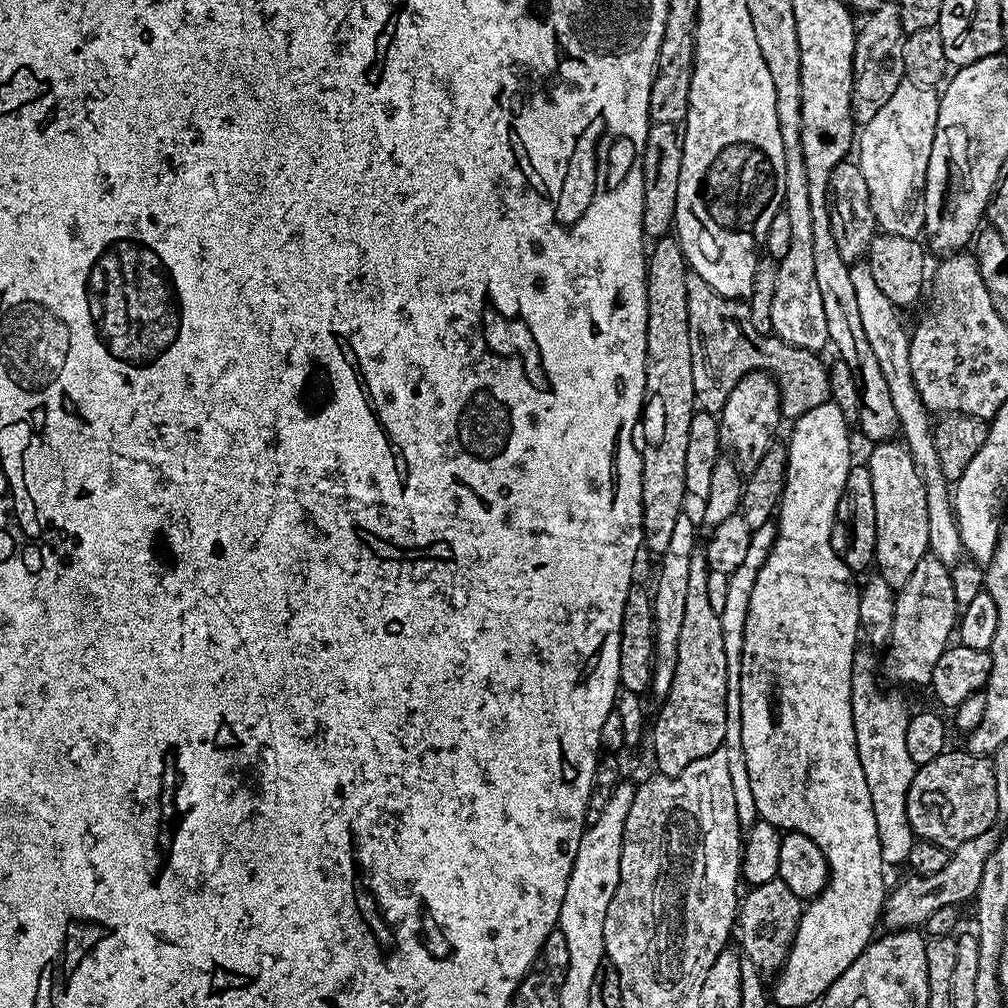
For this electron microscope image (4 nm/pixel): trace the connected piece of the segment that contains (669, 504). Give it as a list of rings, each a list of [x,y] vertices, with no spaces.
[[[669,234],[661,240],[655,241],[651,247],[648,261],[648,289],[646,290],[646,306],[648,317],[646,318],[646,386],[644,387],[644,406],[642,409],[642,436],[644,432],[644,444],[642,440],[642,451],[640,461],[642,462],[642,522],[644,523],[643,547],[653,552],[656,558],[663,556],[666,546],[670,546],[670,538],[674,535],[674,526],[678,526],[678,518],[685,511],[684,500],[688,496],[686,490],[686,446],[690,443],[690,422],[692,413],[697,411],[696,391],[694,390],[694,366],[690,358],[690,318],[686,310],[686,278],[690,271],[688,261],[684,258],[684,251],[680,241],[675,235]]]

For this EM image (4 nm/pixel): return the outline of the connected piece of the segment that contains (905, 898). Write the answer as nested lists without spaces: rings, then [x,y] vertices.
[[[995,831],[978,834],[978,838],[970,838],[970,842],[962,842],[957,848],[951,849],[942,870],[926,877],[919,874],[909,875],[909,880],[898,885],[893,892],[891,889],[890,895],[885,899],[883,927],[888,930],[908,930],[913,926],[923,925],[924,919],[942,906],[960,906],[963,900],[971,901],[980,889],[988,856],[996,849],[997,843],[998,836]]]

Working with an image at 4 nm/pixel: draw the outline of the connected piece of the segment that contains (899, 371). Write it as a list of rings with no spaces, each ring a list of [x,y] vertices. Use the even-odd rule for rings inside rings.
[[[857,262],[851,265],[850,278],[858,298],[858,311],[862,317],[862,331],[866,334],[866,342],[870,342],[870,350],[874,350],[874,355],[878,358],[878,366],[882,366],[882,374],[886,374],[886,382],[890,385],[890,395],[894,398],[894,410],[898,410],[902,437],[904,436],[906,440],[904,442],[926,486],[926,516],[930,518],[928,546],[931,555],[943,560],[949,566],[955,565],[961,559],[959,556],[962,556],[962,545],[960,526],[956,522],[954,511],[954,492],[948,480],[943,477],[938,452],[932,441],[933,425],[930,421],[928,422],[929,413],[920,401],[920,395],[914,386],[910,362],[910,332],[904,329],[903,322],[896,317],[897,305],[892,304],[890,298],[882,294],[878,282],[874,282],[874,274],[867,262]]]

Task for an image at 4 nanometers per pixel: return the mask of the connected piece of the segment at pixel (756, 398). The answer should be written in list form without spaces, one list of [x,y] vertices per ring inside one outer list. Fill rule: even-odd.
[[[764,370],[747,372],[738,382],[738,386],[730,392],[730,398],[724,403],[724,411],[719,413],[718,419],[722,429],[722,440],[725,445],[736,448],[734,456],[745,469],[751,470],[758,466],[758,462],[766,454],[766,450],[772,447],[774,437],[772,431],[779,426],[782,421],[780,411],[780,390],[781,385],[775,379],[771,380],[769,373]]]

